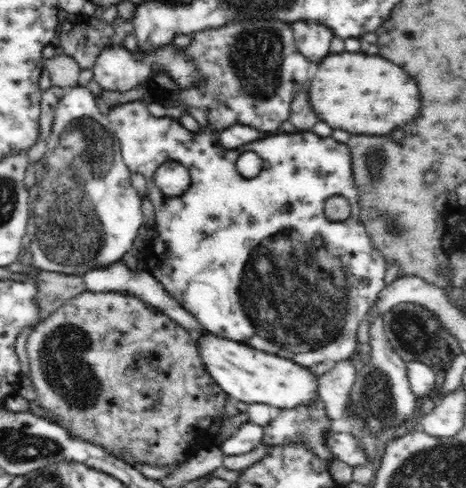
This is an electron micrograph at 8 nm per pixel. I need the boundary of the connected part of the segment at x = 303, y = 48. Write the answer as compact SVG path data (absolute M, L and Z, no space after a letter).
M296 21L296 23L292 23L292 29L294 29L294 37L296 37L295 44L304 57L318 63L322 57L328 55L330 41L334 37L328 26L316 25L314 22Z

